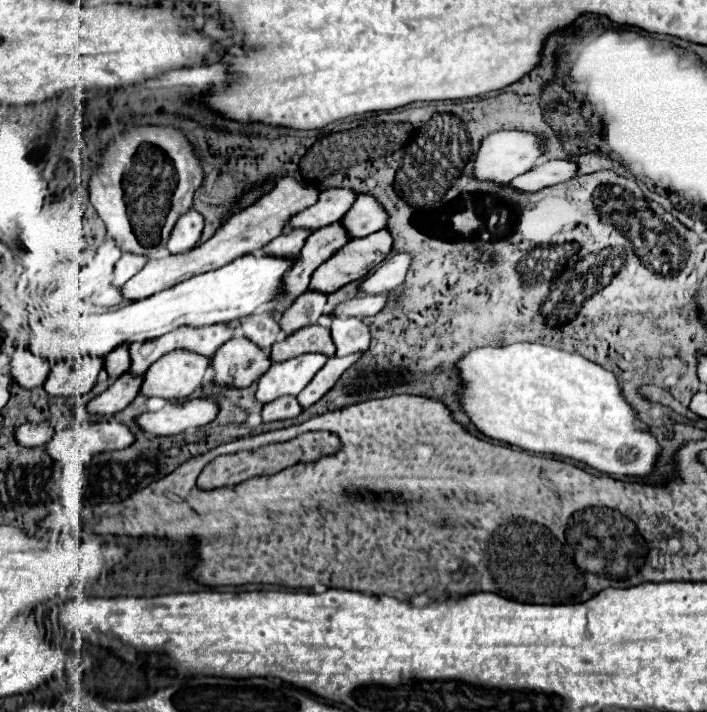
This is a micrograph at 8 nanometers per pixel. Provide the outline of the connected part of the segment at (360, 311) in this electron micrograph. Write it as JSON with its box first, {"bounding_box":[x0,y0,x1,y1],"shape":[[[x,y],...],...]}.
{"bounding_box":[331,296,387,318],"shape":[[[355,296],[343,304],[337,304],[331,314],[333,316],[347,316],[347,318],[365,318],[375,316],[383,306],[387,298],[385,296]]]}

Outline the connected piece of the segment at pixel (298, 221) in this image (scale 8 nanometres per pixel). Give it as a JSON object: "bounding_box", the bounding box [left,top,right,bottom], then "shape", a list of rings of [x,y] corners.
{"bounding_box":[283,188,357,232],"shape":[[[349,188],[323,190],[319,194],[317,204],[313,204],[311,208],[305,208],[305,212],[299,212],[297,216],[293,216],[293,220],[289,220],[289,224],[285,224],[283,232],[291,232],[293,228],[319,230],[323,226],[329,226],[343,218],[343,214],[349,210],[349,206],[353,204],[355,198],[357,198],[357,194],[353,194],[353,190],[349,190]]]}

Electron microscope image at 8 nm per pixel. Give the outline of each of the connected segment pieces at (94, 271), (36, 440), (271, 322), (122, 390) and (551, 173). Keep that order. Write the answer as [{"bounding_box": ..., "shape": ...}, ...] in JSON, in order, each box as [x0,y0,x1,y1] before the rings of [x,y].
[{"bounding_box":[81,238,121,296],"shape":[[[107,238],[105,244],[97,250],[93,262],[85,266],[85,270],[81,272],[81,296],[87,296],[87,292],[95,290],[99,284],[111,280],[113,266],[119,258],[121,258],[121,250],[111,238]]]},{"bounding_box":[15,424,53,448],"shape":[[[23,424],[19,428],[15,428],[15,440],[17,444],[25,446],[25,448],[37,448],[37,446],[45,446],[53,436],[53,428],[49,424]]]},{"bounding_box":[241,310,283,352],"shape":[[[261,310],[261,312],[255,312],[253,316],[243,318],[241,330],[245,338],[249,338],[253,344],[263,348],[265,352],[269,352],[271,346],[283,338],[279,322],[271,310]]]},{"bounding_box":[87,376,143,416],"shape":[[[119,376],[103,394],[99,394],[87,404],[87,412],[97,416],[113,416],[121,412],[139,394],[141,380],[143,376]]]},{"bounding_box":[509,160,577,192],"shape":[[[549,160],[549,162],[533,166],[525,174],[513,178],[509,182],[509,186],[519,192],[537,192],[541,188],[547,188],[547,186],[573,178],[575,172],[577,172],[577,166],[569,160]]]}]

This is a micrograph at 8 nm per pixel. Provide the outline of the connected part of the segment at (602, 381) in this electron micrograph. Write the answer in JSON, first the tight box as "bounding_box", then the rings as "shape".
{"bounding_box":[455,342,661,478],"shape":[[[517,342],[507,346],[479,346],[465,354],[461,360],[457,360],[455,366],[459,372],[459,386],[455,390],[459,398],[459,408],[467,414],[471,424],[487,438],[535,454],[571,458],[613,478],[645,478],[651,474],[655,456],[661,448],[651,434],[635,426],[637,414],[625,402],[613,372],[605,370],[603,366],[585,360],[579,354],[531,342]]]}

